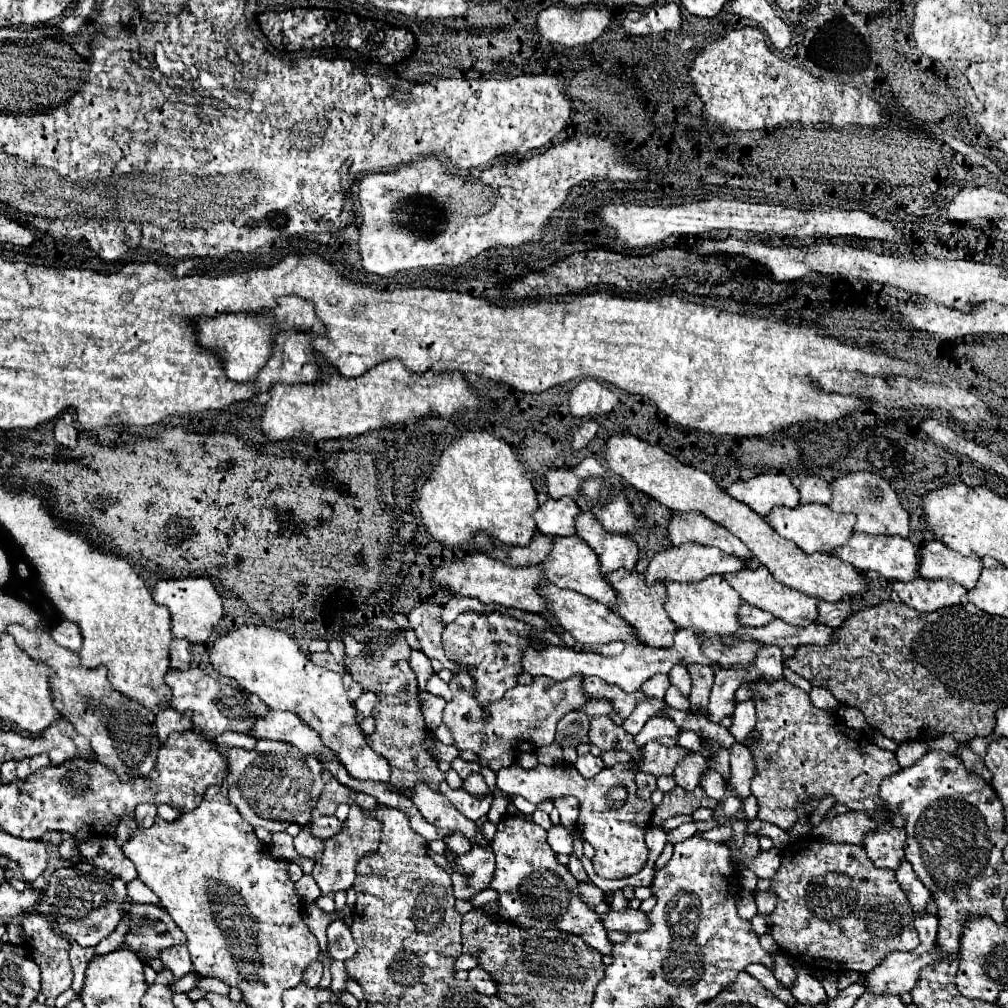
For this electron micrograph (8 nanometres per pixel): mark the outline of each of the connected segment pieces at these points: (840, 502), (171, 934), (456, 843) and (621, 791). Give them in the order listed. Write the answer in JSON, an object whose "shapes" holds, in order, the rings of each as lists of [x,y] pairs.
{"shapes":[[[[855,471],[843,477],[837,477],[831,481],[831,509],[837,513],[853,513],[857,517],[855,531],[861,533],[873,533],[873,535],[899,535],[907,537],[909,535],[909,513],[901,507],[895,491],[889,487],[889,483],[879,477],[877,473],[869,471]]],[[[133,903],[129,909],[129,919],[131,933],[127,935],[125,947],[135,951],[143,959],[157,957],[159,949],[187,941],[179,925],[161,907]]],[[[453,833],[451,837],[445,839],[445,845],[449,849],[453,849],[457,855],[465,855],[471,849],[471,845],[467,843],[467,837],[463,833]]],[[[623,785],[612,789],[607,795],[607,801],[611,807],[621,807],[625,799],[627,799],[627,791]]]]}

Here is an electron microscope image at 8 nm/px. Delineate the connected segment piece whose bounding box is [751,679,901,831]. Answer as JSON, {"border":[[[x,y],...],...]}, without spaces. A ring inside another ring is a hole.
{"border":[[[785,679],[775,683],[753,681],[751,685],[763,693],[763,699],[755,699],[755,729],[761,733],[761,741],[751,747],[757,765],[751,791],[759,801],[757,817],[761,821],[787,831],[795,821],[811,815],[825,795],[837,797],[837,803],[845,803],[849,809],[867,813],[885,809],[877,789],[887,775],[901,769],[895,753],[883,751],[871,741],[863,741],[861,733],[845,727],[837,715],[815,709],[809,695]],[[807,799],[813,799],[813,803],[805,805]]]}

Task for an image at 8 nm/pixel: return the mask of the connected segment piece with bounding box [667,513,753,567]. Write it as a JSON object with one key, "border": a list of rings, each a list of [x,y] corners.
{"border":[[[673,513],[667,529],[673,545],[681,545],[683,541],[697,541],[701,545],[719,547],[721,551],[745,559],[747,567],[753,565],[749,549],[725,527],[705,519],[701,513]]]}

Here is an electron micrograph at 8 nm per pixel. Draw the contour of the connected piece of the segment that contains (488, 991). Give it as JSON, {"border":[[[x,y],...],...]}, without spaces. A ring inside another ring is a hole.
{"border":[[[481,967],[477,969],[471,969],[469,971],[469,983],[483,995],[495,995],[497,993],[497,985],[495,985],[495,979]]]}

